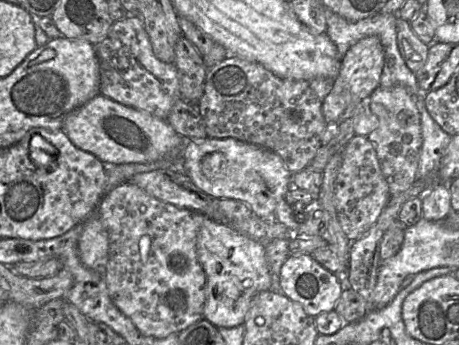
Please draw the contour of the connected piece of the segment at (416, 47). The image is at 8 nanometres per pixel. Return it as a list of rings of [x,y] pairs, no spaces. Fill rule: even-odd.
[[[396,16],[398,46],[407,67],[414,73],[425,65],[429,45],[424,43],[414,32],[411,23]]]

